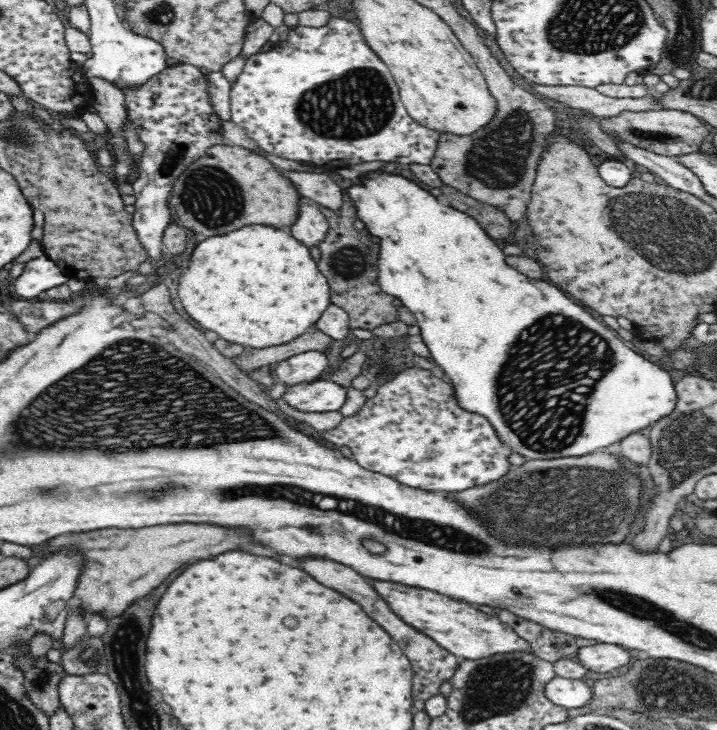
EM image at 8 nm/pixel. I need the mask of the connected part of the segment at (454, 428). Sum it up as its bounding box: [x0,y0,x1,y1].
[320,368,514,492]

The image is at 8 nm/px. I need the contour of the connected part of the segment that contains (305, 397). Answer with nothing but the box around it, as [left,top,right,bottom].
[282,380,348,412]

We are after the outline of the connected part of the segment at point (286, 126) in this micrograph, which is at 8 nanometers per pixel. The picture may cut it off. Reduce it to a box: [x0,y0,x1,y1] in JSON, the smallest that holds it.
[230,18,440,170]

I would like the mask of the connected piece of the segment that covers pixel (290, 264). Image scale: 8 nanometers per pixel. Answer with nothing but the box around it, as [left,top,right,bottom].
[178,226,332,350]

